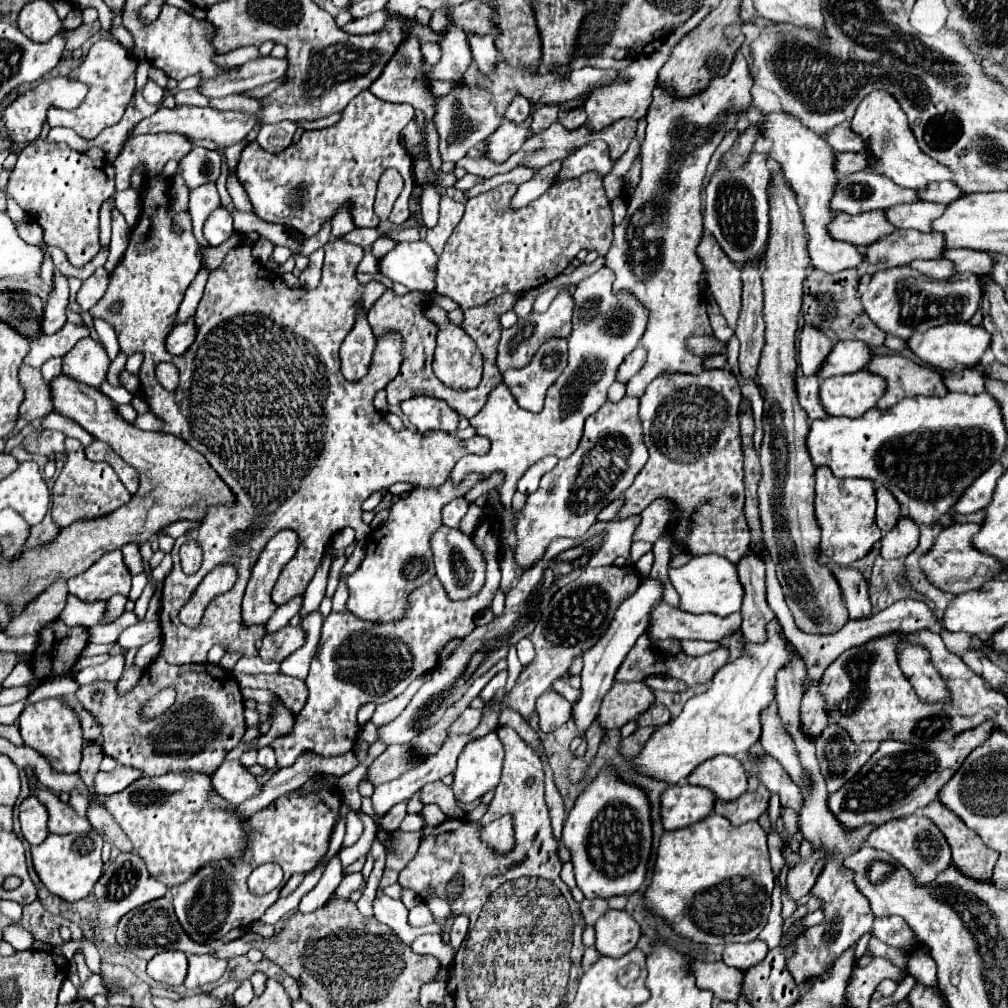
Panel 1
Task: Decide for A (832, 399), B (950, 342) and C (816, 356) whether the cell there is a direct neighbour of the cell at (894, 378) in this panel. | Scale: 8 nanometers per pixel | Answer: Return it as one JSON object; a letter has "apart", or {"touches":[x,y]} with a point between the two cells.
{"A":{"touches":[882,378]},"B":{"touches":[933,367]},"C":"apart"}

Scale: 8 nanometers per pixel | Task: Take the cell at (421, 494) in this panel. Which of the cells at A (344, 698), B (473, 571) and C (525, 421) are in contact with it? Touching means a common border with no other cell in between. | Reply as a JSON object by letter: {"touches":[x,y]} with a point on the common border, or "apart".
{"A":{"touches":[381,622]},"B":{"touches":[431,550]},"C":{"touches":[464,475]}}

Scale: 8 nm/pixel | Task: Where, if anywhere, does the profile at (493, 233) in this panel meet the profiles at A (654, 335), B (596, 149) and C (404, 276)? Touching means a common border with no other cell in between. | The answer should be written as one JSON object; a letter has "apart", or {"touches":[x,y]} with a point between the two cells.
{"A":{"touches":[611,240]},"B":{"touches":[580,175]},"C":{"touches":[435,274]}}

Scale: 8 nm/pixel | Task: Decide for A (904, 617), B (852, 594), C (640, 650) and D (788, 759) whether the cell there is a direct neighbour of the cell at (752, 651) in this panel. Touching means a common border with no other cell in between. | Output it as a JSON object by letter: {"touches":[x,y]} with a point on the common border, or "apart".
{"A":{"touches":[786,637]},"B":"apart","C":{"touches":[717,670]},"D":{"touches":[760,720]}}

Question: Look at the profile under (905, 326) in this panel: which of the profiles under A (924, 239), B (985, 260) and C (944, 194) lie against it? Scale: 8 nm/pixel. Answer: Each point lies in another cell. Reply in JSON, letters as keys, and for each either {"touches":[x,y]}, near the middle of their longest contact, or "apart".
{"A":{"touches":[887,268]},"B":{"touches":[969,272]},"C":"apart"}

